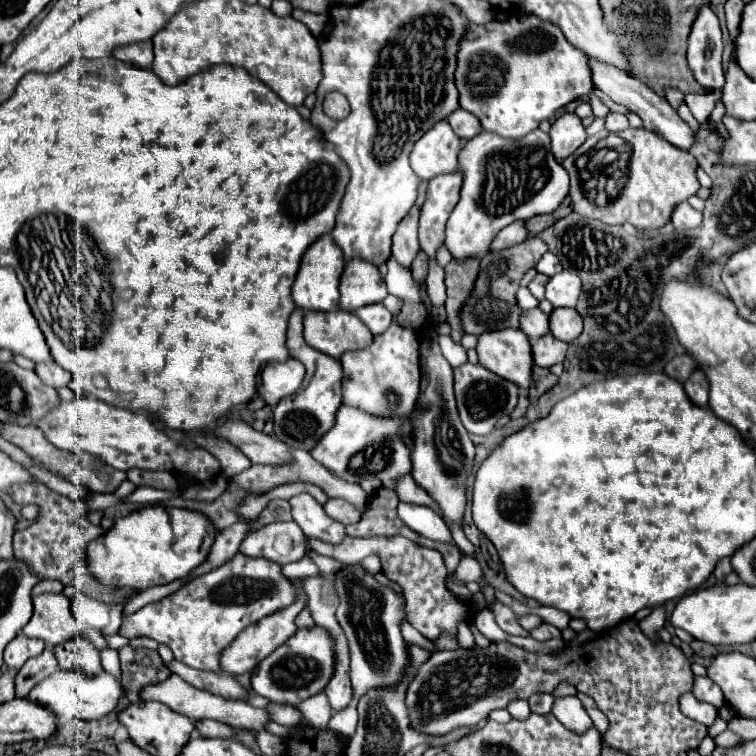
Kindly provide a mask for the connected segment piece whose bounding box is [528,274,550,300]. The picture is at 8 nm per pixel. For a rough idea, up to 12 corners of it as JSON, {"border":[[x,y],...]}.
{"border":[[538,274],[530,284],[528,290],[534,298],[544,300],[544,284],[550,278]]}

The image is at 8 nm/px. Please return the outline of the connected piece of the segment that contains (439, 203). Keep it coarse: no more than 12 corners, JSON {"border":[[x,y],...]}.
{"border":[[462,176],[428,182],[420,248],[432,258],[458,202]]}

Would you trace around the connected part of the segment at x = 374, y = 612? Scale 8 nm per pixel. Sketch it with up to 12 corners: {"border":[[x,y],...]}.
{"border":[[360,564],[338,570],[336,620],[354,698],[328,728],[352,736],[358,700],[410,658],[404,596]]}

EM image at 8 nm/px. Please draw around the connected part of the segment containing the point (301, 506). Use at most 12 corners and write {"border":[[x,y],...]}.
{"border":[[308,492],[292,496],[294,522],[306,536],[340,544],[344,524]]}

